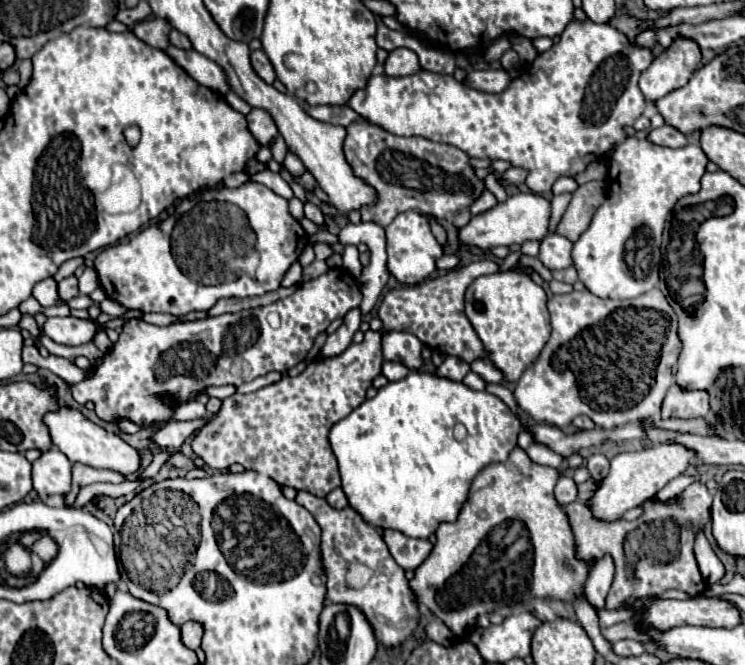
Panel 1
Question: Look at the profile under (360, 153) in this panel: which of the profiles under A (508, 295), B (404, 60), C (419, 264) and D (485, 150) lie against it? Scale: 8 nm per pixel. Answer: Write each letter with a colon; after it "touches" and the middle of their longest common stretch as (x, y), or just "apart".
A: apart
B: apart
C: touches (406, 211)
D: touches (416, 136)

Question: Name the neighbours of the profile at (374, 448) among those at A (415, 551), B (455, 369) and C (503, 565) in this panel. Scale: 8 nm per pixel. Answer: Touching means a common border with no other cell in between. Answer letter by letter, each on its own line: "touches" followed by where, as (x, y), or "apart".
A: touches (405, 533)
B: touches (448, 377)
C: touches (469, 488)

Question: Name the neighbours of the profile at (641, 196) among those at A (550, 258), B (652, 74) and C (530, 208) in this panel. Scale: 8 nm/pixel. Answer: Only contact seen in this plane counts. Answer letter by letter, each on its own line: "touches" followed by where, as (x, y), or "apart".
A: touches (571, 254)
B: apart
C: apart

